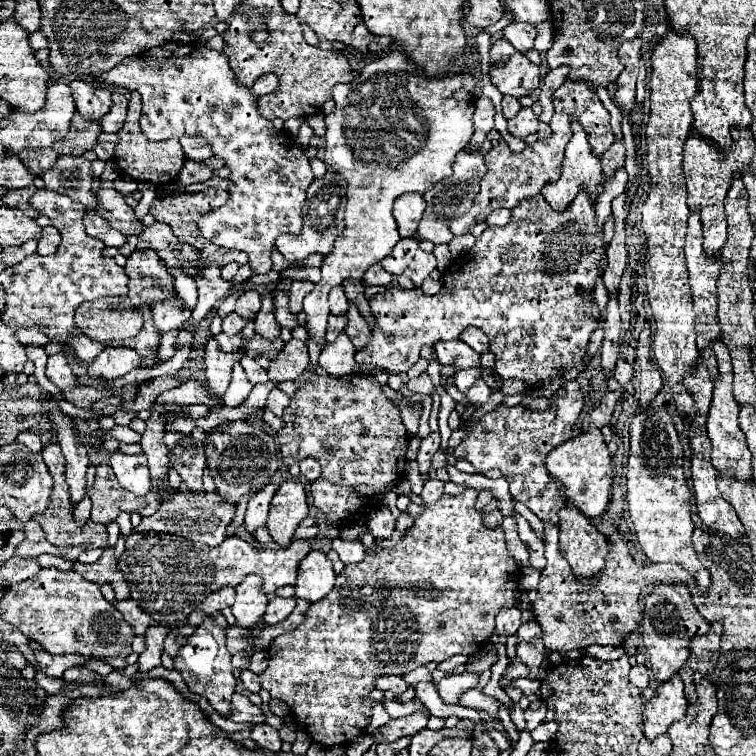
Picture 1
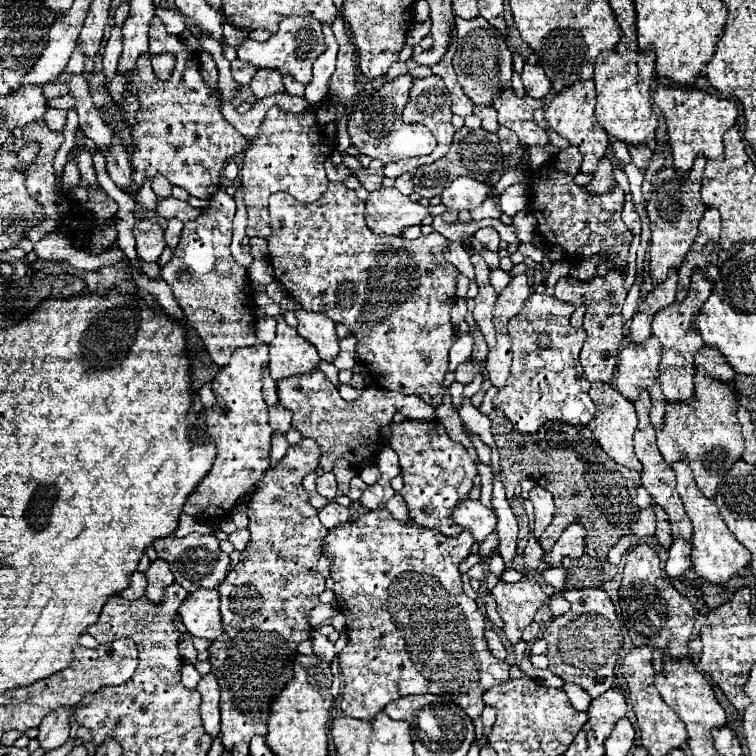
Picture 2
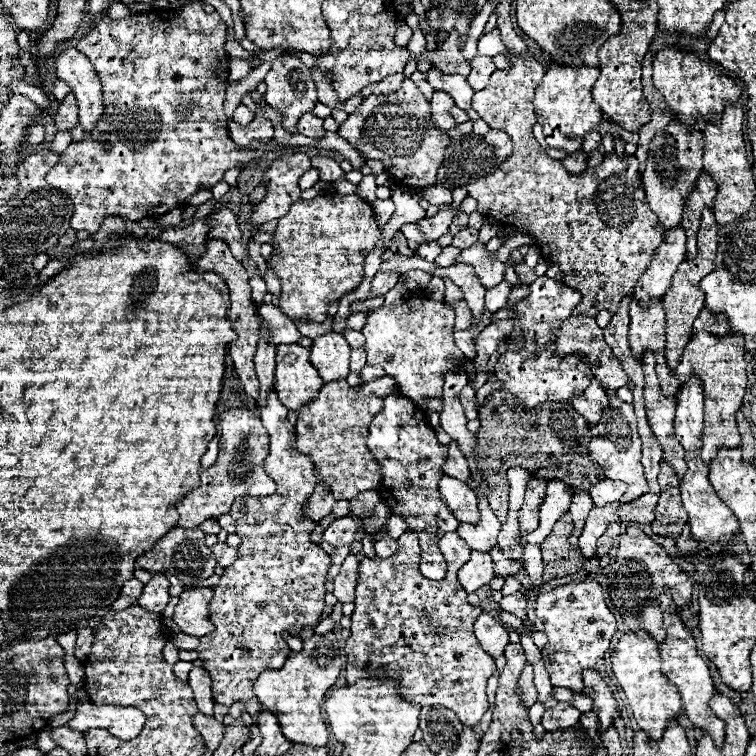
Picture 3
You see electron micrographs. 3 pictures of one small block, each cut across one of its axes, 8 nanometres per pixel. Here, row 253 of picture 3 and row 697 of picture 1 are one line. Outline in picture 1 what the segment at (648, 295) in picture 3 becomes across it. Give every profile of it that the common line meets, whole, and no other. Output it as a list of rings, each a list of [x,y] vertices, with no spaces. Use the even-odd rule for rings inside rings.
[[[680,676],[660,684],[656,696],[644,708],[644,736],[654,740],[658,734],[664,734],[672,722],[684,718],[686,706],[688,700],[684,696],[684,684]]]

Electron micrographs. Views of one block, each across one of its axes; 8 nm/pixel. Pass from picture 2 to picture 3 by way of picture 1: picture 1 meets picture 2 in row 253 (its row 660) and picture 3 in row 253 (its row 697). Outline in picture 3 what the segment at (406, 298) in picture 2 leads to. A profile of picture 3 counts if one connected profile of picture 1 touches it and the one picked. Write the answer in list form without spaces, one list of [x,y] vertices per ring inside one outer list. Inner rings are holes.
[[[356,194],[346,196],[316,196],[312,200],[298,200],[290,208],[290,212],[278,220],[278,226],[268,242],[272,246],[272,254],[268,258],[272,272],[280,278],[280,308],[288,318],[304,318],[312,322],[324,322],[328,316],[328,308],[336,298],[342,298],[350,290],[360,286],[364,274],[364,258],[370,254],[374,244],[380,239],[380,229],[375,221],[374,212],[368,202],[364,202]]]

